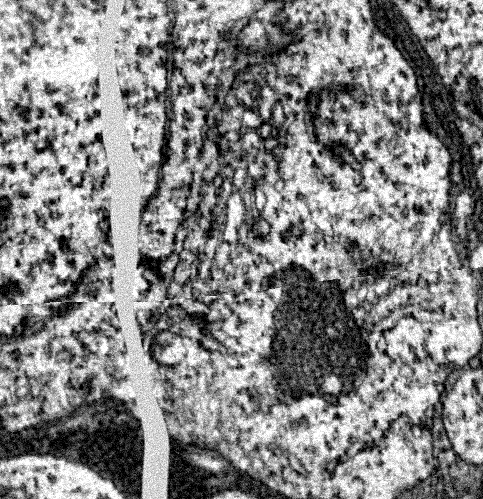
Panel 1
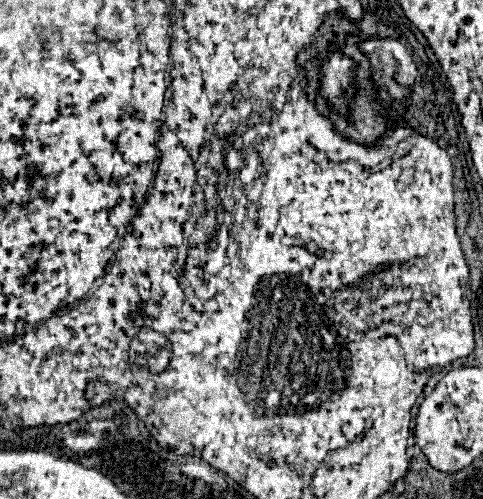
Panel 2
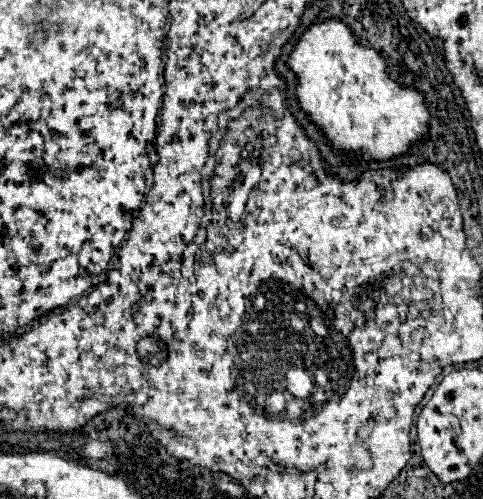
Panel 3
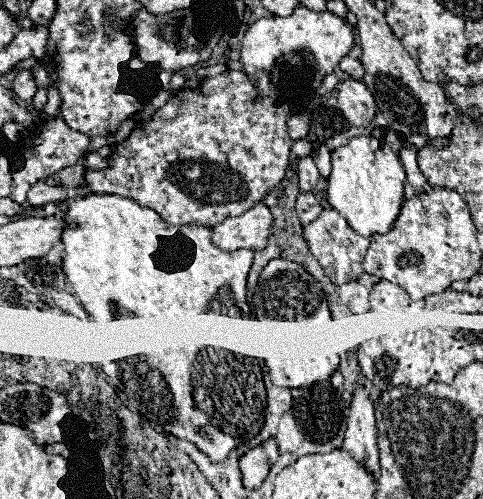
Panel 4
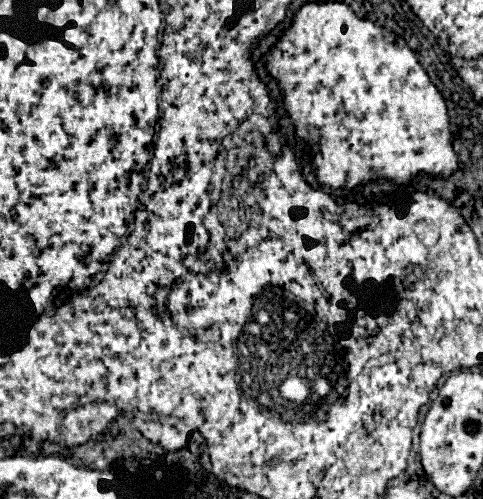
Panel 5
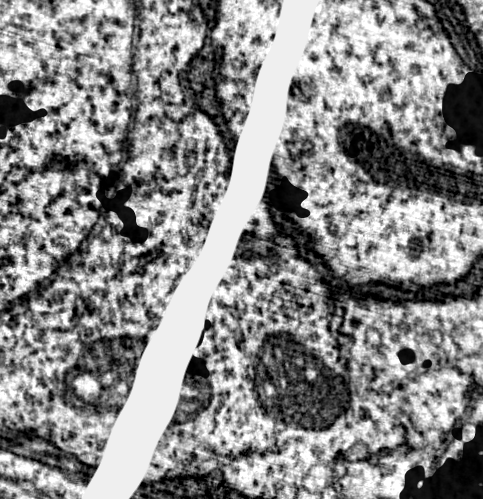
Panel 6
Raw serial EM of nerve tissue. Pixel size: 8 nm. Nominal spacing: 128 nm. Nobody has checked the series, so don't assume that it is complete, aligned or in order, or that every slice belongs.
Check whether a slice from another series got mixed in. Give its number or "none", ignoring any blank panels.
4

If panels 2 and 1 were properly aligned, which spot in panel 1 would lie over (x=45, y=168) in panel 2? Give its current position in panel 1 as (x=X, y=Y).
(x=24, y=170)

